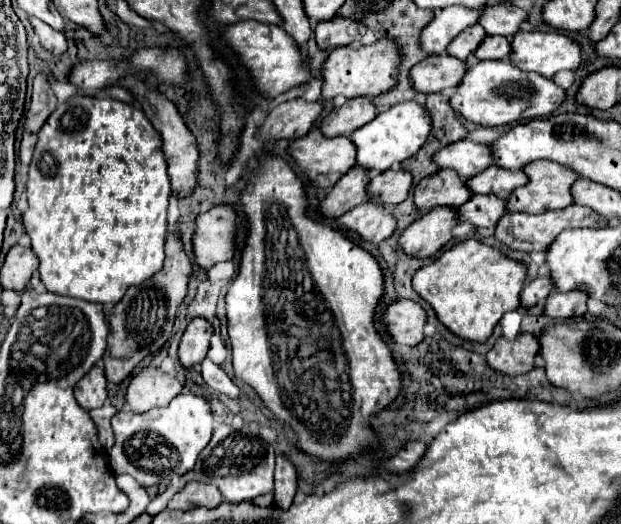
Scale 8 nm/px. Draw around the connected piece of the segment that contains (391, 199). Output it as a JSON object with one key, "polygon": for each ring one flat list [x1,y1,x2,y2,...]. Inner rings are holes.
{"polygon":[[393,167,391,171,385,171,383,175,371,177,371,183,367,185,367,191,371,193,371,201,381,205,397,205,405,201,409,187,411,187,411,175,399,167]]}

